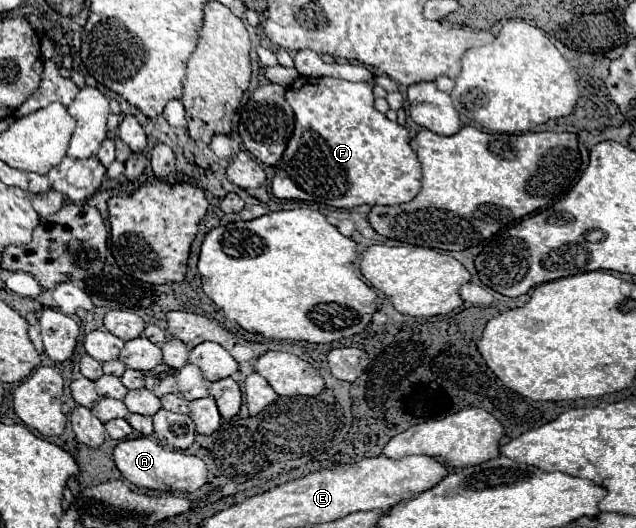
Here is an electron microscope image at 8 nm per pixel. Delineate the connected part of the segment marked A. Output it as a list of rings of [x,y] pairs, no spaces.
[[[154,438],[120,440],[114,448],[114,462],[120,474],[140,490],[196,492],[206,484],[206,464],[198,456],[188,456],[182,450],[168,450]]]

